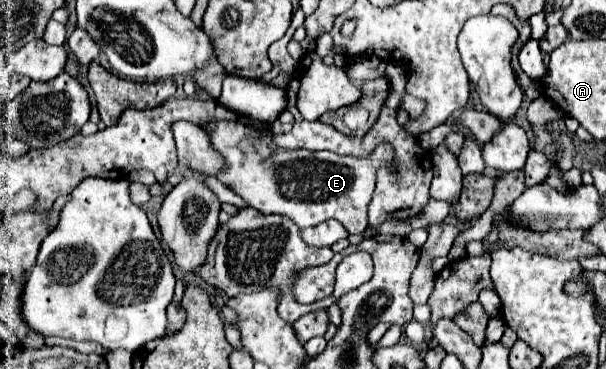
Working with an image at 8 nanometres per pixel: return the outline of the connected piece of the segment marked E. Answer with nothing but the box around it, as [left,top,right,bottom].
[202,120,396,234]

